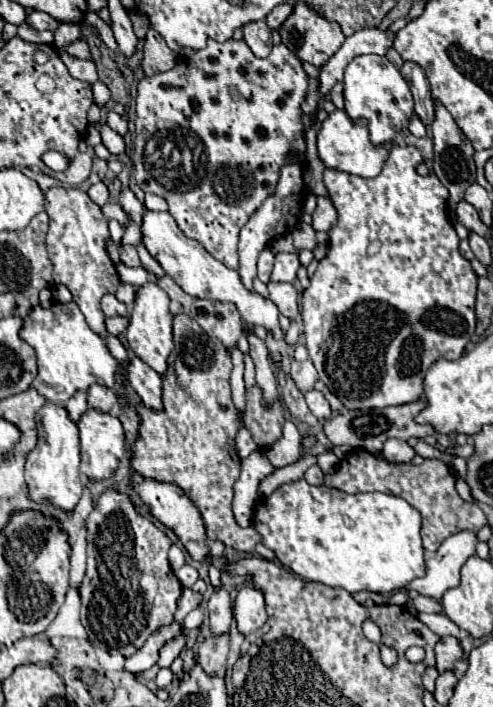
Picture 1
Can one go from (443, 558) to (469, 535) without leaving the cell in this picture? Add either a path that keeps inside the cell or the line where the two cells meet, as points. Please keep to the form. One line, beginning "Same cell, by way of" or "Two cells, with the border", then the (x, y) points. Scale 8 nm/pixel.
Same cell, by way of (457, 551)

